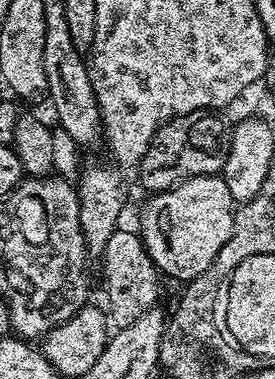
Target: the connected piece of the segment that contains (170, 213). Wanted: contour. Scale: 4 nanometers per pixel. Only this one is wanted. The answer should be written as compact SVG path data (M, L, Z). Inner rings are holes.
M220 174L216 176L196 176L184 180L182 184L168 188L166 192L155 192L148 197L149 201L141 208L141 228L139 235L145 244L147 254L153 260L158 273L170 276L173 280L188 282L194 280L227 246L227 238L233 233L233 218L235 215L235 201L231 198L231 190L227 190L227 182Z

